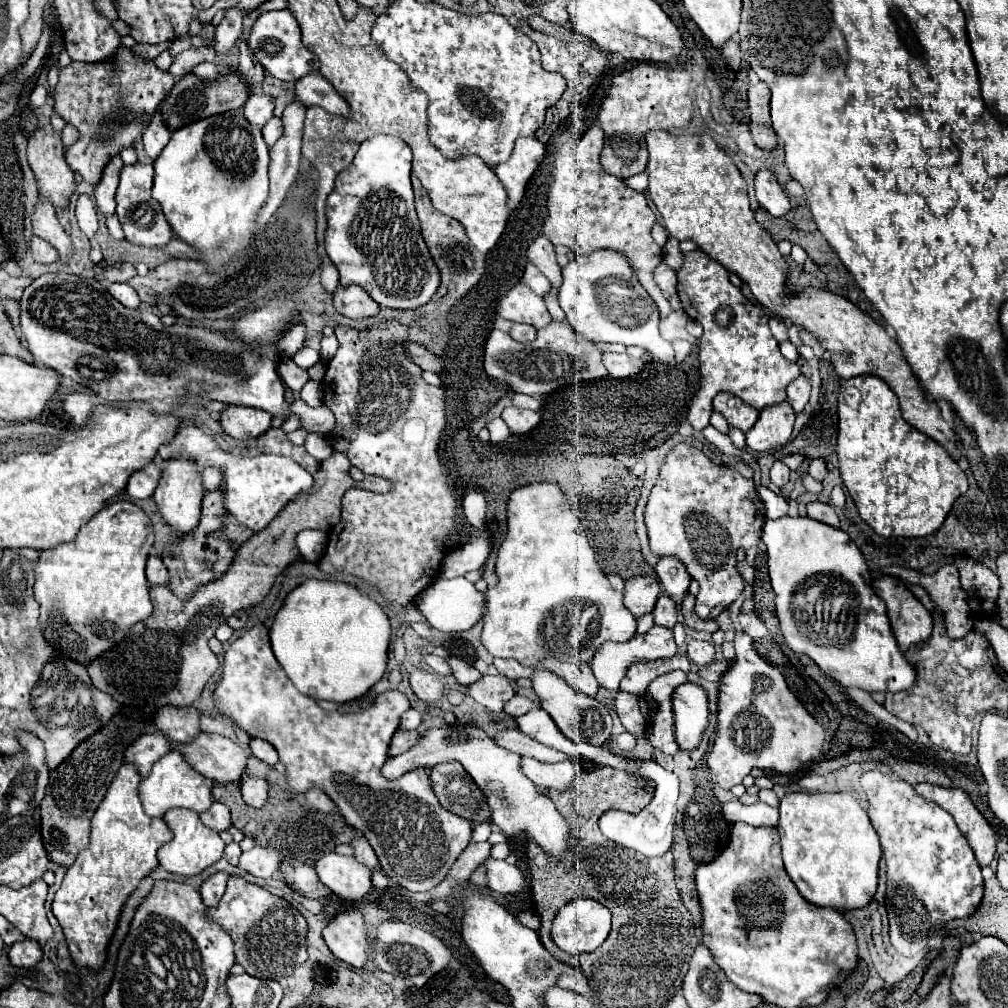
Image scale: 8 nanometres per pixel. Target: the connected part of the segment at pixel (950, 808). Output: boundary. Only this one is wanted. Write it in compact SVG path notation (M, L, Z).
M916 784L914 790L922 798L936 802L946 812L950 812L960 832L966 836L968 844L972 846L978 864L990 866L996 854L996 836L992 826L986 822L986 818L976 810L972 800L968 798L968 794L958 788L940 788L932 784Z

